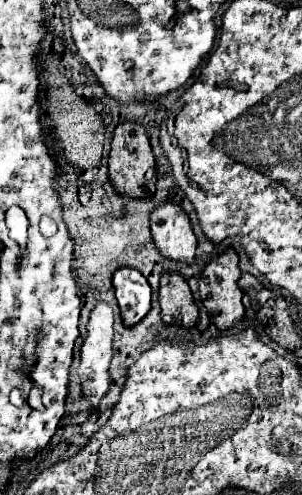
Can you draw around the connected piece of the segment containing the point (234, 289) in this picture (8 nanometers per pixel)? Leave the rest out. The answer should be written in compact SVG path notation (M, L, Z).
M227 247L223 253L211 257L201 275L199 275L199 295L201 295L201 301L207 309L207 313L211 315L211 321L219 327L219 329L229 329L235 325L235 321L239 321L245 313L245 307L243 307L243 291L239 289L237 281L241 277L241 271L239 271L239 257L235 253L235 249Z

